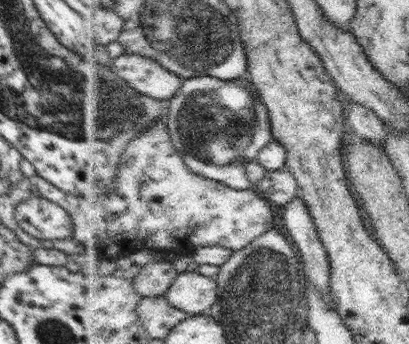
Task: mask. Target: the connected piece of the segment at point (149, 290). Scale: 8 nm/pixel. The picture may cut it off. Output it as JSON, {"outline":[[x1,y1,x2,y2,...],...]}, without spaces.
{"outline":[[161,259,143,265,140,272,131,279,137,291,145,298,165,296,178,276,173,263]]}

